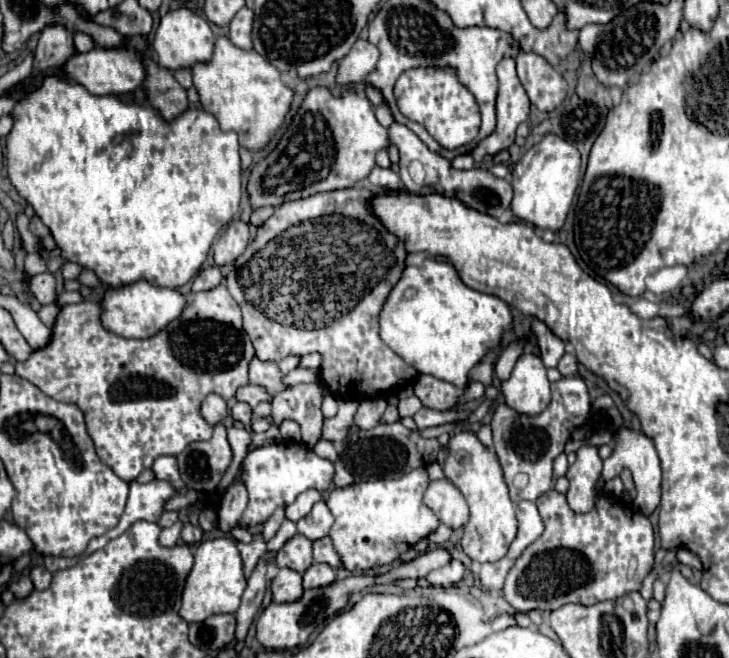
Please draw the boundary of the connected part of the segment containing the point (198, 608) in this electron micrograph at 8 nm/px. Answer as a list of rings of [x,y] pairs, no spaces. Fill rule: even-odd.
[[[214,538],[198,546],[194,554],[194,566],[186,578],[182,592],[180,616],[186,622],[206,620],[210,614],[234,614],[240,606],[240,596],[246,588],[246,578],[242,574],[242,558],[238,556],[234,538]]]

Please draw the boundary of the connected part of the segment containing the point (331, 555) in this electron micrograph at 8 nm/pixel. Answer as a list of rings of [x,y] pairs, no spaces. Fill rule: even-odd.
[[[328,536],[314,542],[314,562],[324,562],[332,568],[342,568],[342,558]]]

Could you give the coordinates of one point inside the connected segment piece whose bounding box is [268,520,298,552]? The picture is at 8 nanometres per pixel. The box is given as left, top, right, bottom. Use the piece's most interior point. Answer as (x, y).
(288, 529)

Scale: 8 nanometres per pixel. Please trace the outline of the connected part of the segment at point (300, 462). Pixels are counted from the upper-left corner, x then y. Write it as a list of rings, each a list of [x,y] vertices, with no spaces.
[[[280,442],[280,444],[266,444],[266,446],[258,446],[254,450],[248,452],[248,456],[244,458],[244,462],[240,464],[240,472],[238,472],[238,480],[246,486],[250,502],[248,508],[244,510],[244,518],[242,518],[242,526],[246,528],[256,528],[260,524],[264,524],[276,508],[280,506],[288,506],[296,500],[298,494],[314,488],[318,492],[324,492],[330,488],[332,484],[332,476],[334,476],[334,464],[316,456],[312,450],[308,450],[302,444],[296,442]]]

